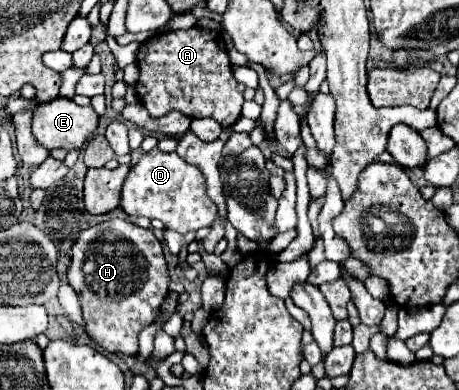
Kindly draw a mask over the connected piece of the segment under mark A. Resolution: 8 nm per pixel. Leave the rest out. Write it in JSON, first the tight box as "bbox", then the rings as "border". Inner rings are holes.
{"bbox":[136,25,246,129],"border":[[[196,25],[186,31],[158,33],[140,43],[136,65],[140,69],[136,95],[152,117],[176,109],[192,119],[212,117],[224,129],[232,127],[240,117],[246,87],[234,79],[220,31],[208,31]]]}

